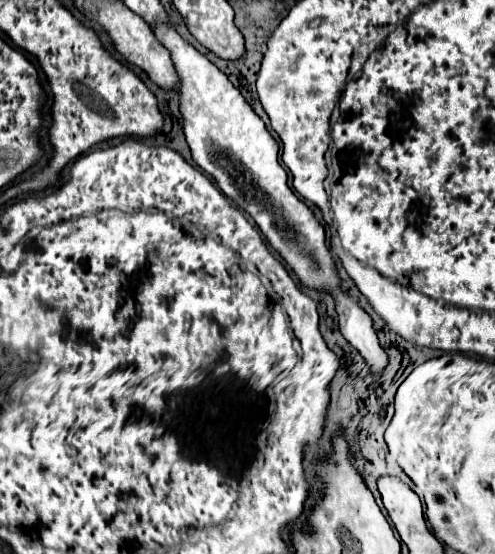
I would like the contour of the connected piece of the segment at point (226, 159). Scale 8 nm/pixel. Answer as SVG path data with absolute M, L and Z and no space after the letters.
M168 21L160 23L160 27L152 27L152 33L170 51L176 75L180 75L180 113L194 163L214 177L222 193L238 209L246 211L256 221L260 233L270 247L280 253L286 265L292 267L302 287L316 291L338 289L342 279L326 247L324 227L314 217L312 209L288 187L288 175L278 161L278 143L268 133L264 121L254 113L230 79L182 39Z

